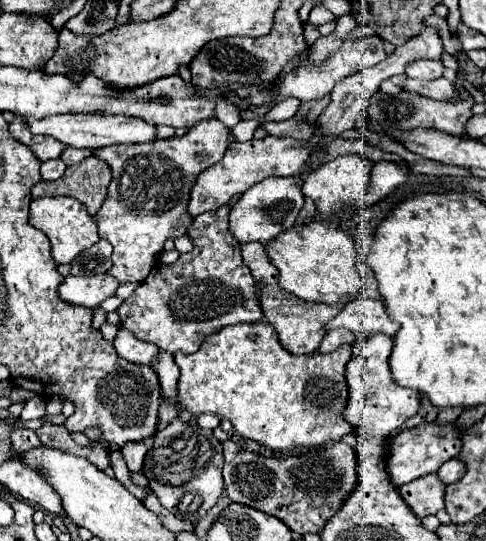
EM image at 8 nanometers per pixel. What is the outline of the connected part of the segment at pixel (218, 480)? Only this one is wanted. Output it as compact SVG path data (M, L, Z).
M175 418L151 440L151 448L147 450L143 464L143 474L149 478L149 488L173 516L179 520L191 520L195 524L217 504L223 492L221 468L221 442L213 436L213 432Z

